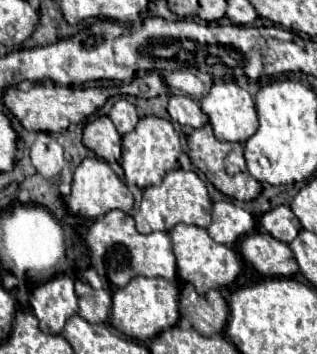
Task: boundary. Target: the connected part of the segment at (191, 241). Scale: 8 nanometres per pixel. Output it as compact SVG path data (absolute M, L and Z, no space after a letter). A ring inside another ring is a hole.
M178 223L172 231L170 231L170 239L174 245L174 255L176 255L176 263L178 263L178 277L182 281L188 281L196 287L198 295L204 295L208 289L214 287L224 287L230 285L238 273L240 273L240 257L238 253L222 243L216 243L206 229L196 227L196 225L186 225L186 223Z

